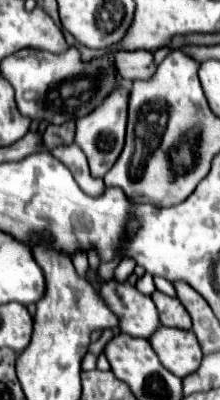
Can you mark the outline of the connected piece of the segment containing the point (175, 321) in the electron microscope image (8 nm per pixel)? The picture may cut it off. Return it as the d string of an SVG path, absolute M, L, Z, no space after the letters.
M153 292L151 300L155 302L157 310L159 310L159 320L163 326L171 326L171 328L183 328L189 330L191 328L191 318L187 314L187 310L183 308L183 304L177 298L165 296L161 292Z

